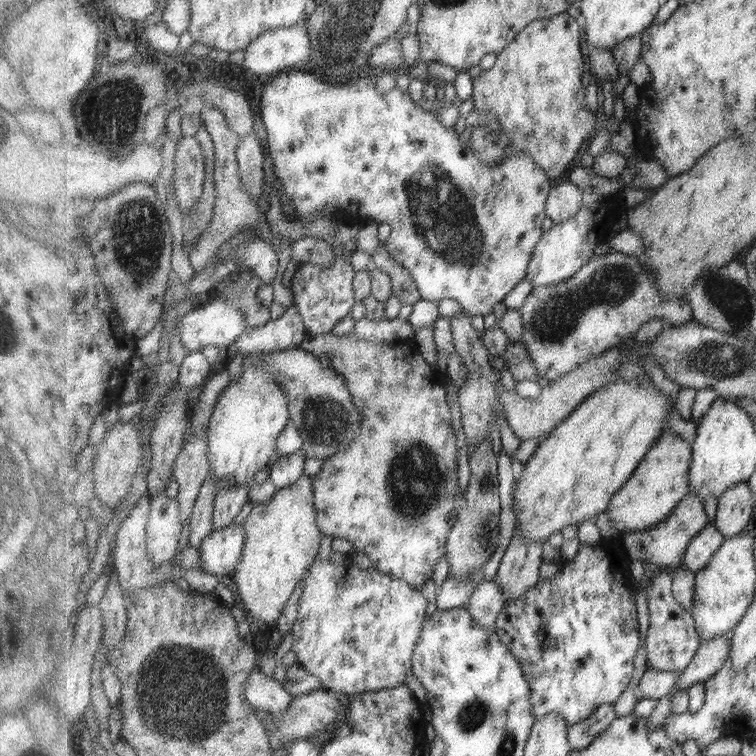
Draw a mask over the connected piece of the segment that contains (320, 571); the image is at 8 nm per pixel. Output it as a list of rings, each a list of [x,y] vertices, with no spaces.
[[[345,556],[345,560],[341,563],[331,563],[329,559],[323,561],[315,561],[312,563],[303,580],[303,592],[299,600],[297,608],[297,618],[291,628],[293,634],[293,645],[291,649],[298,656],[297,662],[303,665],[303,668],[314,674],[324,684],[324,688],[329,691],[339,692],[343,696],[358,695],[362,692],[380,691],[388,688],[397,688],[399,685],[407,685],[407,679],[412,672],[412,658],[414,648],[418,643],[422,633],[422,626],[425,622],[427,614],[427,598],[421,594],[419,589],[407,584],[407,581],[389,576],[376,568],[369,567],[361,570],[358,565],[350,561],[351,556]]]

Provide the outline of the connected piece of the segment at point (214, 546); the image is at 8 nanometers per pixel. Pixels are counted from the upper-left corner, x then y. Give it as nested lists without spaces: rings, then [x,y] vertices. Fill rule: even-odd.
[[[233,523],[220,530],[213,530],[198,550],[198,568],[217,576],[233,575],[242,562],[246,542],[247,531],[243,524]]]

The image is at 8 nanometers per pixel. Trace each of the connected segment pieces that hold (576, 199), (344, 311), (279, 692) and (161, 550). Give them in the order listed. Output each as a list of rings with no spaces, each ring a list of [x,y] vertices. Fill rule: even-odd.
[[[555,182],[547,199],[546,213],[552,222],[561,224],[571,220],[583,208],[584,192],[573,182]]]
[[[333,257],[333,262],[327,268],[318,268],[313,264],[299,265],[294,278],[294,303],[305,322],[305,329],[311,337],[319,337],[331,333],[331,330],[341,322],[345,316],[351,314],[353,306],[357,304],[354,279],[358,273],[351,262]]]
[[[257,668],[247,679],[244,698],[259,712],[269,712],[278,716],[290,707],[295,696],[283,686],[283,682],[275,680],[273,675],[269,676]]]
[[[164,492],[159,496],[151,498],[151,512],[147,527],[147,547],[149,547],[149,556],[154,564],[160,565],[163,562],[171,563],[171,558],[177,555],[177,546],[181,538],[181,528],[183,528],[182,509],[176,498],[168,498]]]

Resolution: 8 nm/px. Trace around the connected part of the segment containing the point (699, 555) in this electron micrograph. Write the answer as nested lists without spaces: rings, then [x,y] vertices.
[[[714,524],[707,525],[689,544],[683,567],[695,573],[702,571],[712,561],[725,540],[723,533]]]

